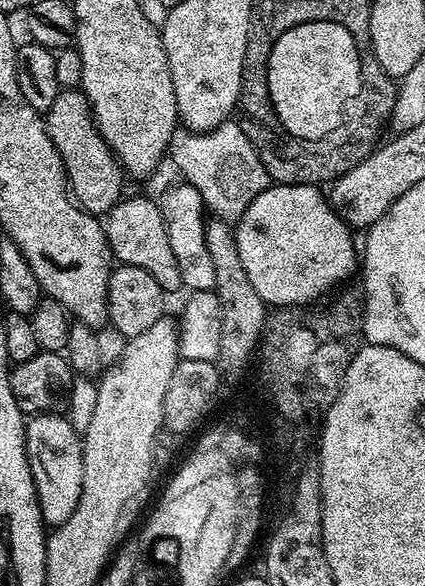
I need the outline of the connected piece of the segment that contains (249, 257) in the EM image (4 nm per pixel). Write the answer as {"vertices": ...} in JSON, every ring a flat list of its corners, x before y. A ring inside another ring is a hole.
{"vertices":[[271,183,249,203,248,209,234,226,237,255,241,255,245,275,249,275,253,291,257,291,257,295,261,295,261,299,268,306,311,305,318,297,325,296,330,289,338,290,347,283,342,281,349,280,354,269,356,272,357,241,355,245,351,238,353,230,336,215,330,200,324,194,322,197,319,192,316,186,306,183]]}

